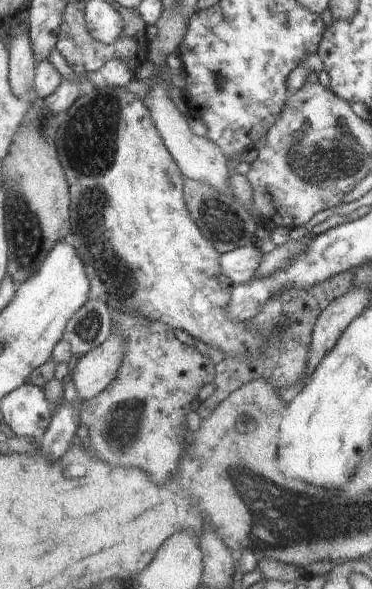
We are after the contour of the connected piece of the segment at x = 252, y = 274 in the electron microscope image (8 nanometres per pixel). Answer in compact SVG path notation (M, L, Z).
M254 245L238 247L220 254L220 267L232 284L244 284L256 277L256 269L262 263L263 253Z

